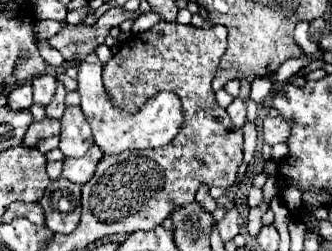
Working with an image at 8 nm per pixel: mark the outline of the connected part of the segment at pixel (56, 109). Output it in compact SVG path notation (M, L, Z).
M56 82L56 94L54 94L50 106L46 106L46 116L48 118L62 118L62 114L64 114L64 96L66 96L66 88L62 86L62 82Z

